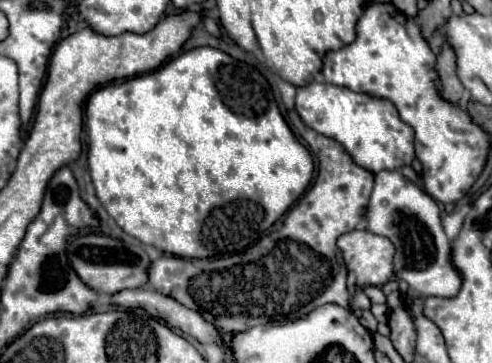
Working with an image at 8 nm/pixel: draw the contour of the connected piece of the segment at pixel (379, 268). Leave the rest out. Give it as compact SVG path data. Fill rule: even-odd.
M356 228L338 238L348 270L356 272L358 286L384 286L394 276L392 258L396 248L388 238Z

